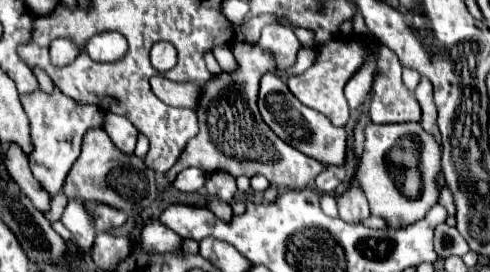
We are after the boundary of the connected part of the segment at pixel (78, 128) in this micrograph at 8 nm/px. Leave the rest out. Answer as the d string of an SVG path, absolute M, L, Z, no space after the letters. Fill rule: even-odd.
M57 86L51 94L43 90L35 90L31 94L19 94L21 106L31 122L31 140L35 144L33 156L29 156L31 172L37 180L41 180L43 188L55 196L61 192L61 184L73 162L81 152L81 142L87 130L99 128L103 124L101 110L97 106L81 106L79 102L65 96Z

